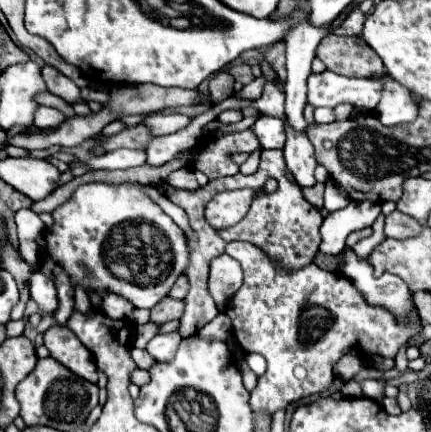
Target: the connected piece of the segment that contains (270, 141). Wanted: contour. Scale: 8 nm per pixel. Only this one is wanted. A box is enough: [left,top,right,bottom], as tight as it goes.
[252,117,286,149]

